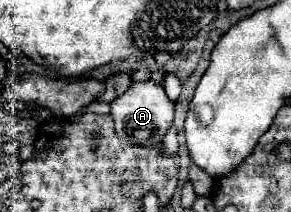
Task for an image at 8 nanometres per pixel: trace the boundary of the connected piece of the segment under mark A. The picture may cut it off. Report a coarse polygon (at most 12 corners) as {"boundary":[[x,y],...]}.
{"boundary":[[135,82],[111,102],[117,136],[155,146],[175,104],[161,84]]}

